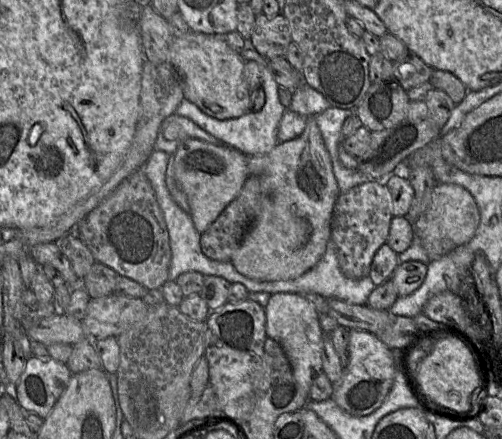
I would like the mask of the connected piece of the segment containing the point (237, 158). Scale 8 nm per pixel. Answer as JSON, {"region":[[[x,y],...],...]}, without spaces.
{"region":[[[187,139],[175,152],[174,174],[187,197],[194,226],[203,233],[236,198],[249,177],[247,159],[242,152],[224,144]]]}

